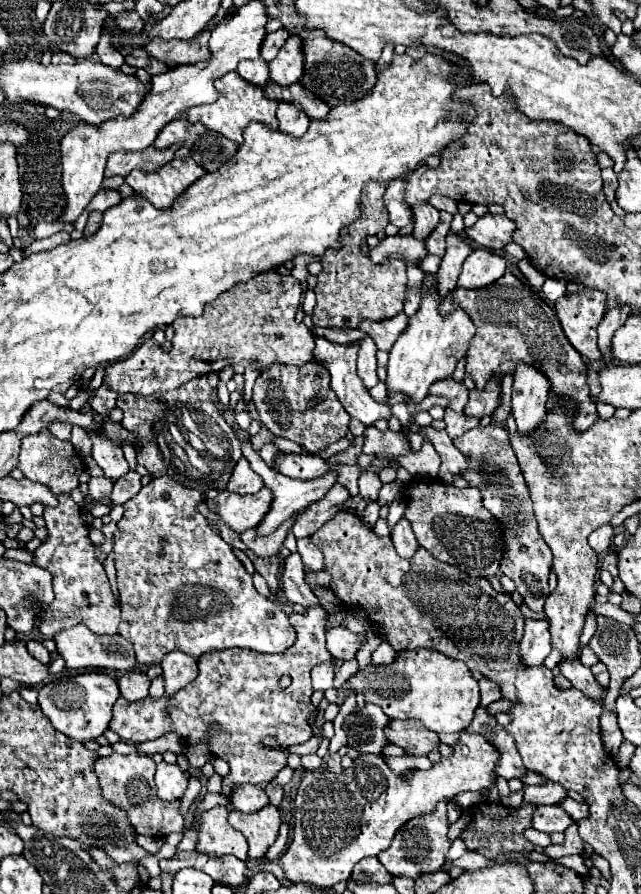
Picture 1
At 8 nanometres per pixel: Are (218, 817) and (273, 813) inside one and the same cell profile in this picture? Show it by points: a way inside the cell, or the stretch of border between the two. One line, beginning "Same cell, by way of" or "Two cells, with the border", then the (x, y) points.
Two cells, with the border (230, 808), (228, 821), (234, 829), (237, 829), (246, 837), (249, 845), (249, 861)

